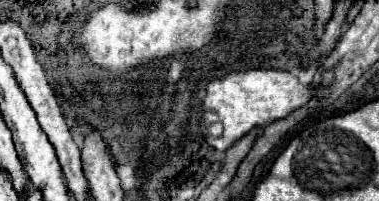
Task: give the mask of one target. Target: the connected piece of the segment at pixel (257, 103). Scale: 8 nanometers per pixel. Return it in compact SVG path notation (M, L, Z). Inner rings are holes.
M250 69L230 73L222 79L214 79L206 85L206 97L202 99L202 121L200 129L204 131L210 123L220 121L224 125L224 133L216 139L206 139L214 149L226 151L236 139L246 135L252 127L264 127L274 119L286 117L290 111L298 109L312 97L310 85L298 83L298 79L288 71L276 69Z

